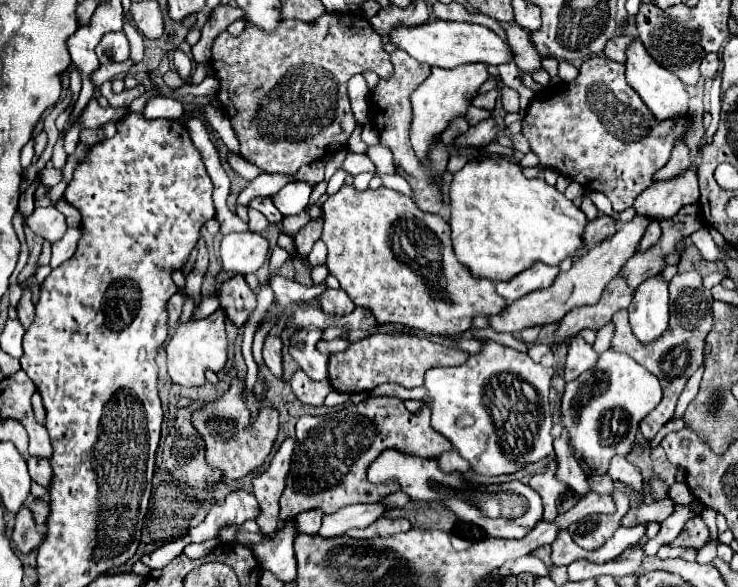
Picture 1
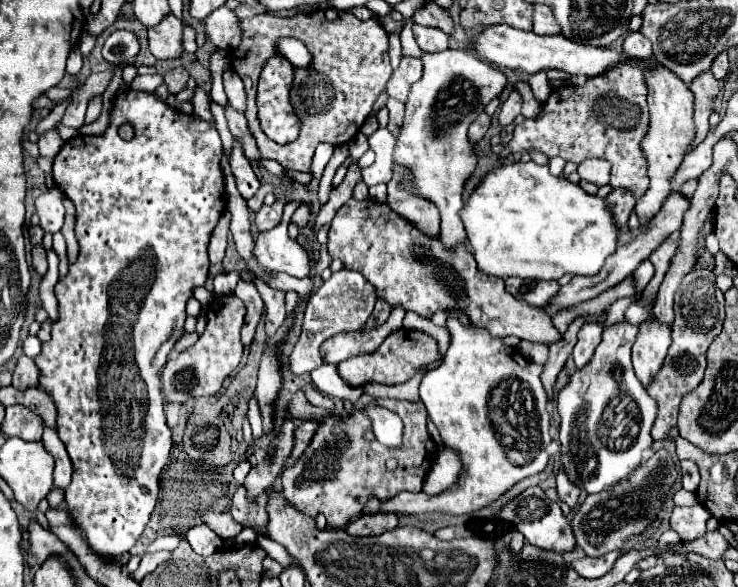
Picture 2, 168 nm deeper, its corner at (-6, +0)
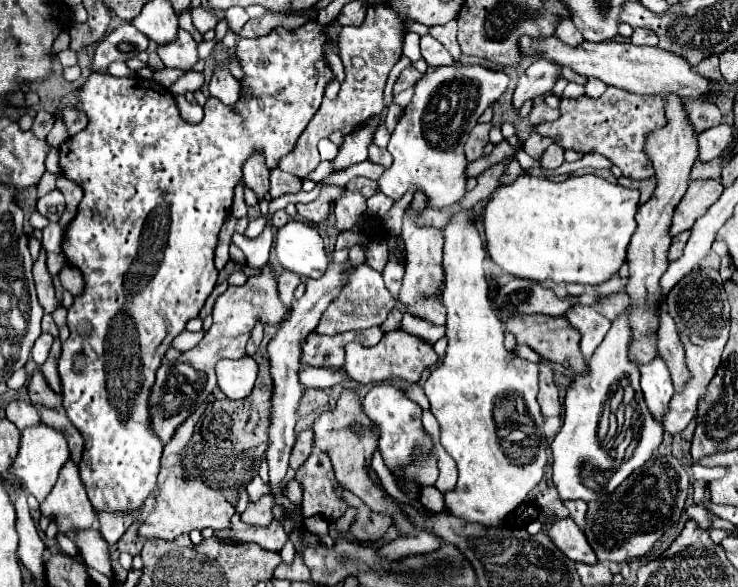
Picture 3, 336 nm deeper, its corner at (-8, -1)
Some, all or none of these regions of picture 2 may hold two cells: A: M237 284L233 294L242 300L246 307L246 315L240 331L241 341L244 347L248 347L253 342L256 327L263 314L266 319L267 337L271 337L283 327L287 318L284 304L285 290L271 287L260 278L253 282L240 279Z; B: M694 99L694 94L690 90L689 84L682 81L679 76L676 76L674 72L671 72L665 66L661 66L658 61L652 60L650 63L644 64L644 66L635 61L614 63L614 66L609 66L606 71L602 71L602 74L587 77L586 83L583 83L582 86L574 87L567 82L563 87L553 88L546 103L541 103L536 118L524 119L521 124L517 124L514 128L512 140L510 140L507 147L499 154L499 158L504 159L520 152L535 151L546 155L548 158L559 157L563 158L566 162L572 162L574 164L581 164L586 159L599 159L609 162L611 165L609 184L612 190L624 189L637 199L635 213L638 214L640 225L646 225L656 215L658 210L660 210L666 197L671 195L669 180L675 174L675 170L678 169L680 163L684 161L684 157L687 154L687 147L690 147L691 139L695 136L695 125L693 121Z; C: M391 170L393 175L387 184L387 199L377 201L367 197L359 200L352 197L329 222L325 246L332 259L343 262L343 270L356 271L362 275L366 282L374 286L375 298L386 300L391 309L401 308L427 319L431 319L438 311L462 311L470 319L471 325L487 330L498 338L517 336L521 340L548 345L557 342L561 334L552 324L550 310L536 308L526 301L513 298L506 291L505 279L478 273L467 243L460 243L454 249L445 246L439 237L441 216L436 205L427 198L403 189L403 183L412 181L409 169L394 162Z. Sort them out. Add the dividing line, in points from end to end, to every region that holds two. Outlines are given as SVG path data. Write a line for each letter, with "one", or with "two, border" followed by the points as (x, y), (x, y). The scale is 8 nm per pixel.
A: two, border (253, 281), (263, 302), (264, 313)
B: two, border (643, 66), (649, 124), (640, 147), (648, 164), (646, 172), (649, 185), (637, 199)
C: two, border (387, 199), (388, 205), (396, 213), (405, 217), (421, 231), (438, 235)

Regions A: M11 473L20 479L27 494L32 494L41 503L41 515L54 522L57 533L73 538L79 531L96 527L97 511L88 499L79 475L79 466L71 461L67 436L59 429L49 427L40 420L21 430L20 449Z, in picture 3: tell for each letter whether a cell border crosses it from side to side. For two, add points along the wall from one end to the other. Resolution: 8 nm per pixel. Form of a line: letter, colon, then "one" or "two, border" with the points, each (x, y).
A: two, border (70, 460), (59, 471), (58, 477), (41, 503)

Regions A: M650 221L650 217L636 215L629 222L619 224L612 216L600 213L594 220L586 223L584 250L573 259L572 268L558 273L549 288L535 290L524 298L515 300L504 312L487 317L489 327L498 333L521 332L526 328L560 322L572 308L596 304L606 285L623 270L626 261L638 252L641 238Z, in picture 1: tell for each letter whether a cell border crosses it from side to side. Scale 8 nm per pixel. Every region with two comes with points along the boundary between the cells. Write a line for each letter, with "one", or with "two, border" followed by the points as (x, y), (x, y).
A: two, border (618, 223), (612, 235), (605, 237), (584, 250)

